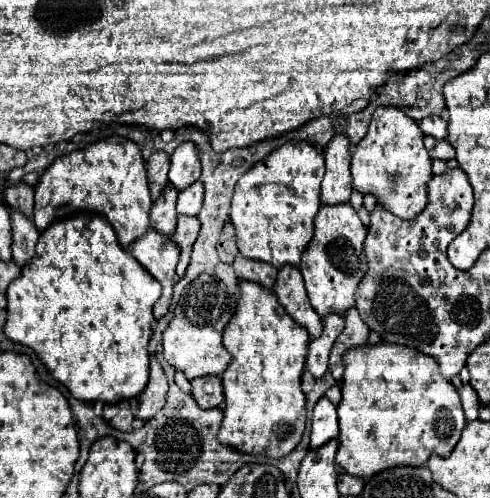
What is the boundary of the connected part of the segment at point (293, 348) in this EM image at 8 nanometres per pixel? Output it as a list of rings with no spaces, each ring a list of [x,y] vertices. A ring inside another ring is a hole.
[[[238,282],[238,288],[240,288],[238,310],[230,320],[230,324],[226,326],[222,338],[226,350],[232,354],[232,362],[222,374],[226,408],[218,440],[220,444],[232,446],[234,450],[244,454],[266,454],[268,458],[282,458],[298,446],[306,426],[306,396],[300,388],[300,382],[310,338],[308,332],[304,332],[304,326],[296,324],[284,312],[284,308],[280,308],[280,302],[270,290],[254,282]]]

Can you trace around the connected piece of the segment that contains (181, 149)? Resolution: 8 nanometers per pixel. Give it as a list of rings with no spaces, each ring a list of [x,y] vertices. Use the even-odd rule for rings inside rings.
[[[182,142],[170,158],[170,184],[176,190],[184,190],[200,178],[198,148],[192,142]]]

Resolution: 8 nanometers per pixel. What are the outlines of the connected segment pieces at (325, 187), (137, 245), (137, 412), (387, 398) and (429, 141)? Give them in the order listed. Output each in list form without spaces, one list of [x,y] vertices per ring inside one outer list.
[[[334,136],[328,148],[324,150],[326,174],[322,180],[322,198],[324,206],[336,206],[350,200],[352,178],[350,178],[350,140],[346,136]]]
[[[148,230],[144,236],[140,236],[130,246],[132,256],[150,272],[160,284],[162,284],[162,296],[154,306],[154,316],[160,320],[172,302],[172,288],[174,288],[174,276],[176,276],[176,264],[178,264],[178,246],[172,244],[170,236],[160,236],[156,230]]]
[[[152,356],[150,358],[150,382],[148,382],[146,390],[130,402],[130,410],[132,410],[134,418],[148,422],[166,404],[166,392],[168,392],[168,380],[164,376],[162,366]]]
[[[388,342],[376,346],[364,346],[344,356],[344,378],[342,378],[342,402],[338,404],[340,422],[340,448],[336,462],[346,474],[358,478],[370,478],[376,472],[384,472],[396,466],[424,466],[434,454],[448,456],[460,440],[464,430],[464,412],[456,388],[440,376],[436,360],[424,356],[414,348],[404,348]]]
[[[426,136],[426,150],[430,154],[430,158],[438,158],[438,160],[450,160],[454,158],[454,148],[446,142],[446,140],[436,140]]]

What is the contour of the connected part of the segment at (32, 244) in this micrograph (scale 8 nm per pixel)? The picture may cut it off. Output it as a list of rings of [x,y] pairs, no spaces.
[[[12,210],[12,230],[14,230],[12,258],[20,268],[24,268],[26,264],[30,264],[32,256],[36,256],[36,240],[40,232],[36,230],[34,222],[28,220],[18,210]]]

